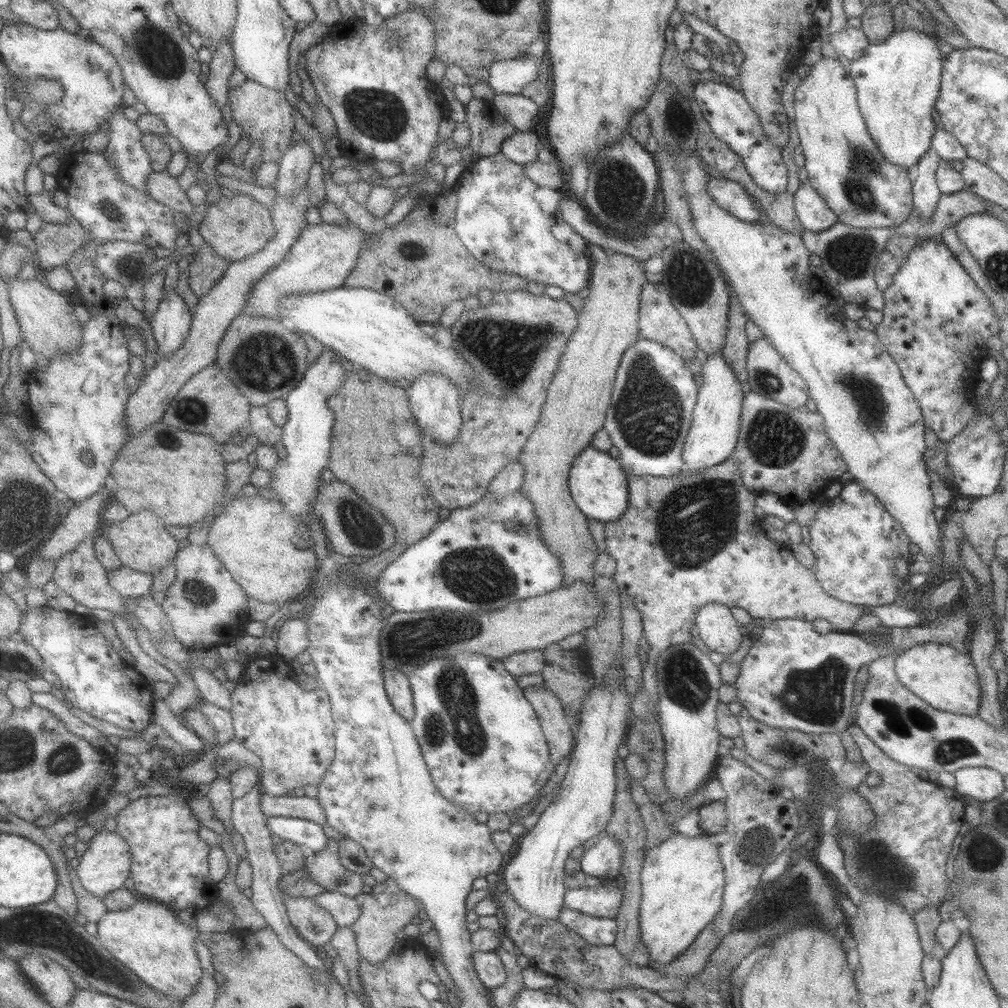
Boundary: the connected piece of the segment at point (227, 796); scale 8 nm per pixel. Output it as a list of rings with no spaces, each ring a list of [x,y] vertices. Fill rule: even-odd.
[[[217,778],[215,783],[210,785],[207,797],[210,800],[210,806],[213,808],[216,818],[222,821],[227,832],[236,830],[233,822],[234,794],[230,778]]]

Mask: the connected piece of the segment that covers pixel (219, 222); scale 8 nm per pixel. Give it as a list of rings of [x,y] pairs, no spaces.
[[[226,194],[222,199],[212,202],[198,226],[198,232],[218,256],[231,260],[231,263],[261,252],[278,233],[270,208],[251,196],[238,194]]]

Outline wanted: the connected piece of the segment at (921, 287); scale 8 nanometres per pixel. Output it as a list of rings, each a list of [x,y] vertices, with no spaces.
[[[920,240],[918,244],[909,251],[905,261],[900,263],[898,271],[895,273],[895,276],[893,276],[893,282],[882,291],[882,297],[884,298],[884,305],[881,309],[882,321],[873,331],[877,335],[879,342],[884,346],[884,349],[888,352],[888,355],[898,366],[905,386],[907,386],[913,393],[915,400],[917,400],[925,427],[931,429],[939,440],[949,441],[954,436],[957,436],[957,433],[963,431],[965,425],[969,424],[969,421],[971,421],[977,413],[974,386],[980,379],[978,377],[978,366],[980,360],[988,354],[987,341],[992,336],[998,334],[998,316],[996,316],[996,312],[992,309],[985,295],[979,291],[975,282],[969,279],[969,276],[967,276],[967,273],[962,269],[961,264],[957,262],[953,254],[950,253],[950,250],[942,242],[935,242],[934,240]]]

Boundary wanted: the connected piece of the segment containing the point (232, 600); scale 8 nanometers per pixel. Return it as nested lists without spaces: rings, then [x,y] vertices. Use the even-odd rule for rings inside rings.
[[[187,543],[186,547],[178,552],[174,563],[178,570],[178,577],[174,585],[165,593],[162,607],[173,624],[173,634],[177,639],[190,650],[211,649],[228,642],[232,643],[236,637],[243,635],[245,627],[251,622],[248,592],[233,580],[231,572],[227,570],[213,547],[210,544]]]

